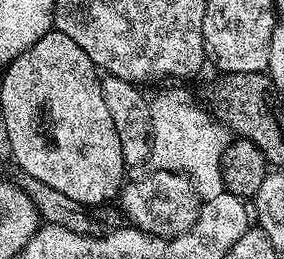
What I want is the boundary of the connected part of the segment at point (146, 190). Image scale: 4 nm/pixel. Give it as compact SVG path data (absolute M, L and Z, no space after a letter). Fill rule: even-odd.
M161 168L151 169L151 174L146 174L143 178L138 178L135 182L127 181L120 191L120 203L122 202L122 210L126 213L125 220L131 227L137 227L144 233L155 238L170 239L180 236L183 232L191 228L193 222L197 218L200 199L194 193L185 174L179 174L172 170L164 170Z

